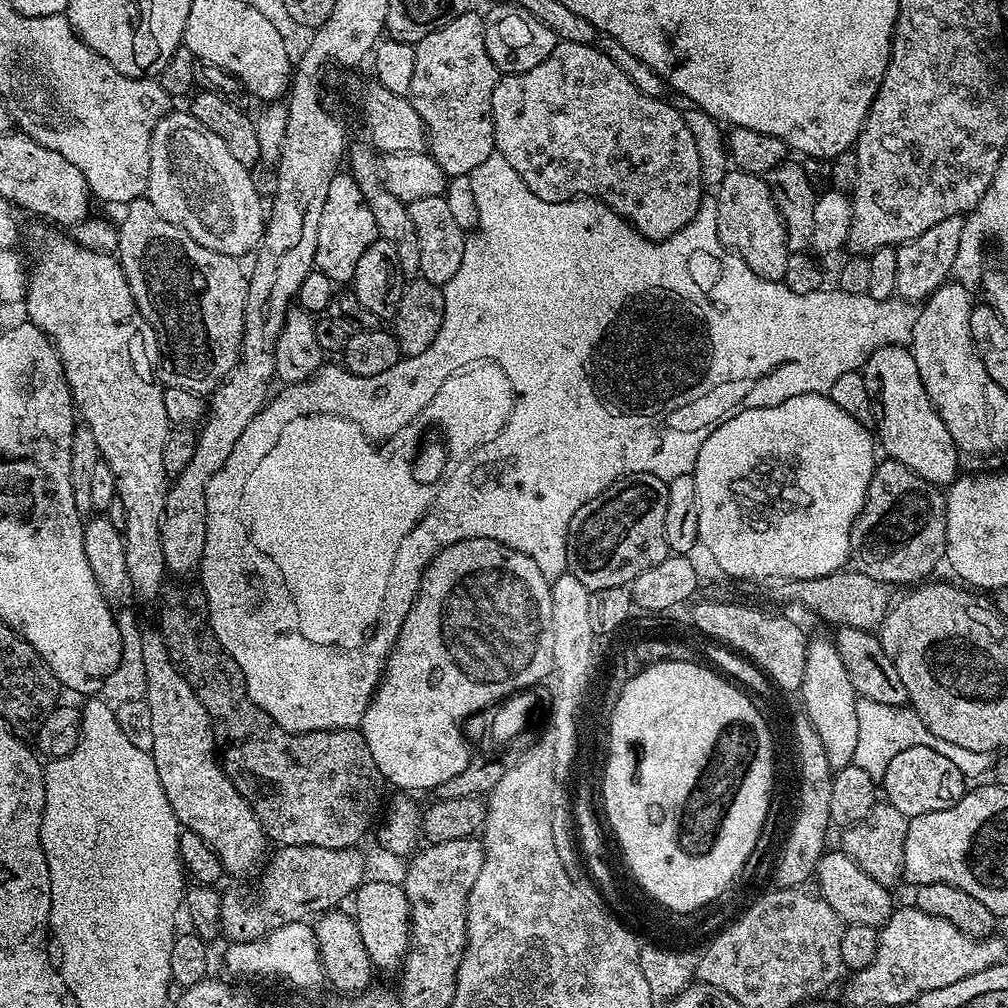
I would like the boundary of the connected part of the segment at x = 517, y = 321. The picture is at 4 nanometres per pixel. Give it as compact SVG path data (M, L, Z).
M498 154L486 158L486 162L482 162L482 166L478 166L471 172L470 183L474 188L475 205L478 208L476 228L478 233L480 232L480 237L477 240L469 239L465 243L462 266L458 266L458 274L454 274L454 278L450 278L450 282L446 282L442 286L444 289L444 321L442 330L438 330L438 338L434 338L434 342L430 342L430 346L426 346L426 350L422 350L422 354L404 356L394 366L390 366L390 370L386 370L386 374L362 377L350 373L343 365L326 364L317 369L311 379L287 385L281 396L273 395L250 422L250 426L246 426L246 430L242 430L242 438L262 438L264 454L266 454L268 462L272 466L276 466L276 478L278 478L276 504L264 504L264 536L252 532L252 522L206 522L206 546L202 550L200 559L198 584L204 589L204 597L208 600L208 625L212 627L213 634L218 638L220 645L230 654L230 658L234 658L234 662L238 662L244 675L246 690L252 701L262 710L266 710L266 714L270 714L270 718L274 718L274 722L278 722L278 726L282 726L287 732L317 732L327 728L359 729L362 718L366 714L366 708L356 708L356 700L348 698L348 689L351 684L356 684L356 677L364 677L364 704L370 706L372 697L376 695L376 687L380 684L380 677L384 675L384 666L388 663L388 656L396 645L402 622L406 622L406 614L410 614L410 606L414 606L416 601L420 580L424 577L424 569L428 567L437 552L446 546L463 540L490 538L494 542L505 544L526 554L532 559L534 566L538 566L538 570L542 570L542 574L549 582L557 580L561 574L568 571L570 518L574 518L574 514L578 514L578 510L582 510L582 506L586 502L590 502L590 498L598 498L598 494L602 494L614 482L618 482L630 474L654 474L666 482L674 478L682 478L682 474L692 474L694 466L698 462L698 450L702 450L702 442L706 442L708 435L722 422L726 422L726 418L730 418L742 410L778 406L778 402L786 402L786 398L794 398L798 394L810 394L811 392L826 394L830 390L830 386L834 386L834 382L838 382L838 378L842 378L842 374L857 371L874 350L887 344L907 345L911 341L918 311L915 303L899 298L876 300L873 296L855 296L839 290L794 294L794 290L790 290L783 282L767 280L754 274L754 270L750 270L750 266L746 266L746 262L742 258L738 258L738 254L734 254L718 238L718 210L715 195L705 195L698 206L698 214L694 219L686 226L682 226L682 230L670 234L670 238L647 240L627 220L621 218L609 204L604 204L601 200L577 198L566 202L546 202L542 198L538 198L530 190L530 186L526 186L526 182L522 182L518 170L514 170L514 166L510 166L510 162L506 162L506 158L502 158Z

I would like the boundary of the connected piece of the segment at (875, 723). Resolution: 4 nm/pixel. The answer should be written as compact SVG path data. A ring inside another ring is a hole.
M857 699L858 710L858 750L854 750L854 763L870 778L877 782L883 781L886 774L886 766L902 750L910 750L910 746L930 746L930 750L943 754L948 761L954 762L958 770L962 770L965 781L976 782L987 777L994 766L994 756L991 752L975 752L966 750L966 746L954 746L954 742L942 742L918 718L918 714L911 706L882 706L882 702L870 702L869 700Z

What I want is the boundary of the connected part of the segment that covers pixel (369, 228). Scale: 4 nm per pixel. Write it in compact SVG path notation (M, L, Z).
M351 174L336 175L334 182L330 182L322 218L318 222L315 271L326 274L326 278L330 278L337 286L347 285L354 278L354 266L358 266L358 258L366 254L366 250L377 238L374 214L358 182L354 182Z

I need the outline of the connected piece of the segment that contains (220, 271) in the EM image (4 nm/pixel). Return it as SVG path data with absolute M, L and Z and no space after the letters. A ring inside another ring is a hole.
M147 198L133 200L127 205L124 221L119 221L120 251L118 259L130 282L134 302L150 322L156 335L158 349L158 375L169 388L181 388L197 394L211 394L240 360L240 347L244 341L244 299L248 293L248 277L239 259L210 250L178 226L166 222L154 210Z

